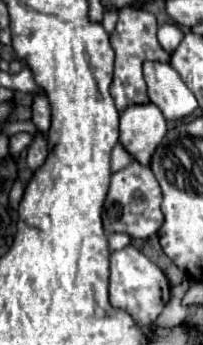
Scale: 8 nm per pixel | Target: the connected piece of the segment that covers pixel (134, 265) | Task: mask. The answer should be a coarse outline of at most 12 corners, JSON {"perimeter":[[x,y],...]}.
{"perimeter":[[133,245],[111,253],[109,301],[151,325],[169,301],[163,271]]}

